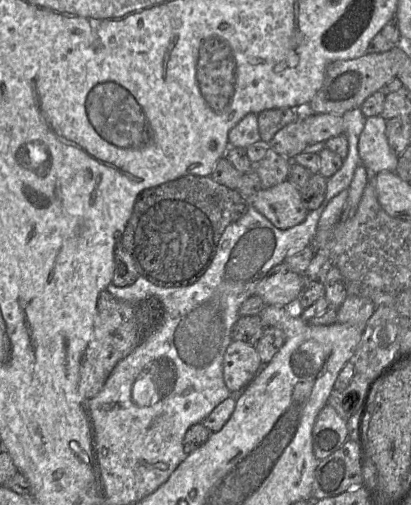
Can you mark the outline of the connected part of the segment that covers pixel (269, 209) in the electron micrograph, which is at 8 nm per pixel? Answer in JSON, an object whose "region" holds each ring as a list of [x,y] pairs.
{"region":[[[288,180],[260,190],[249,198],[249,205],[281,230],[300,224],[309,213],[299,188]]]}

